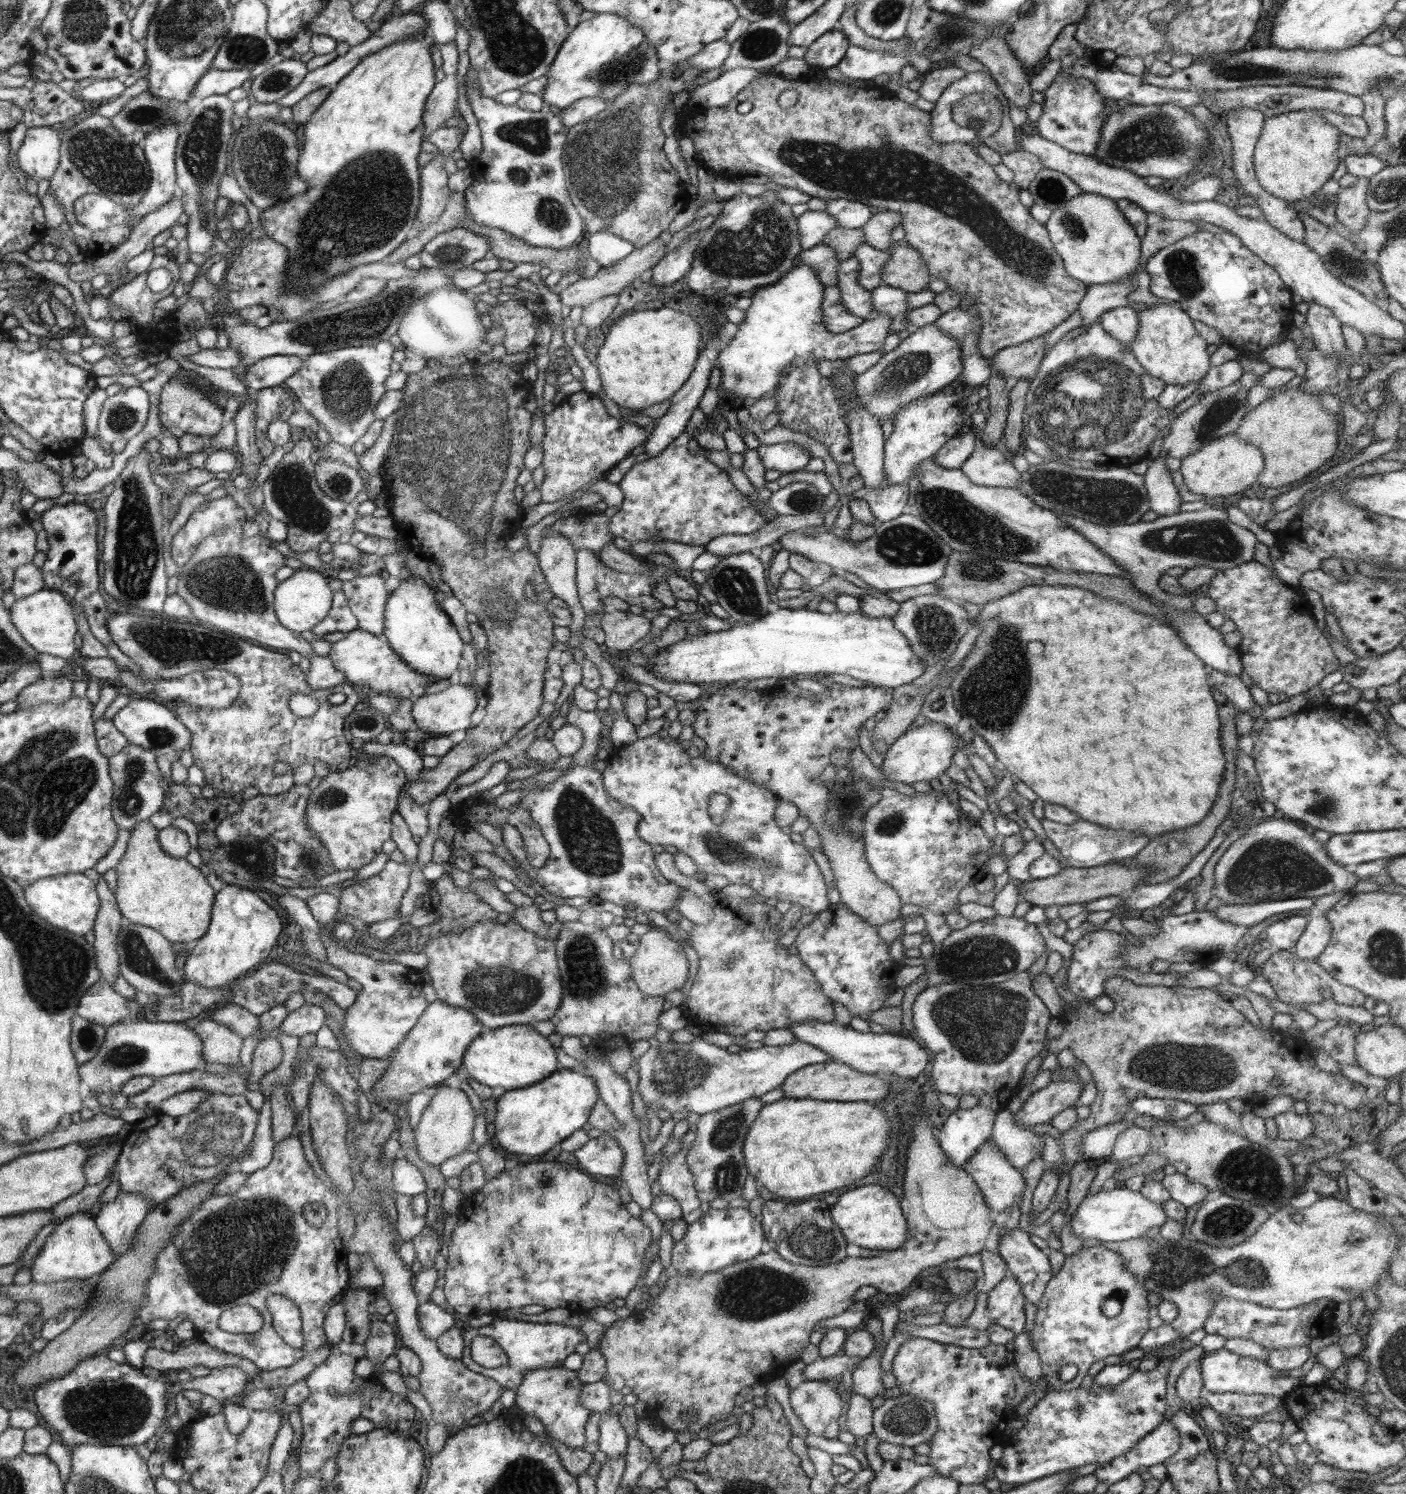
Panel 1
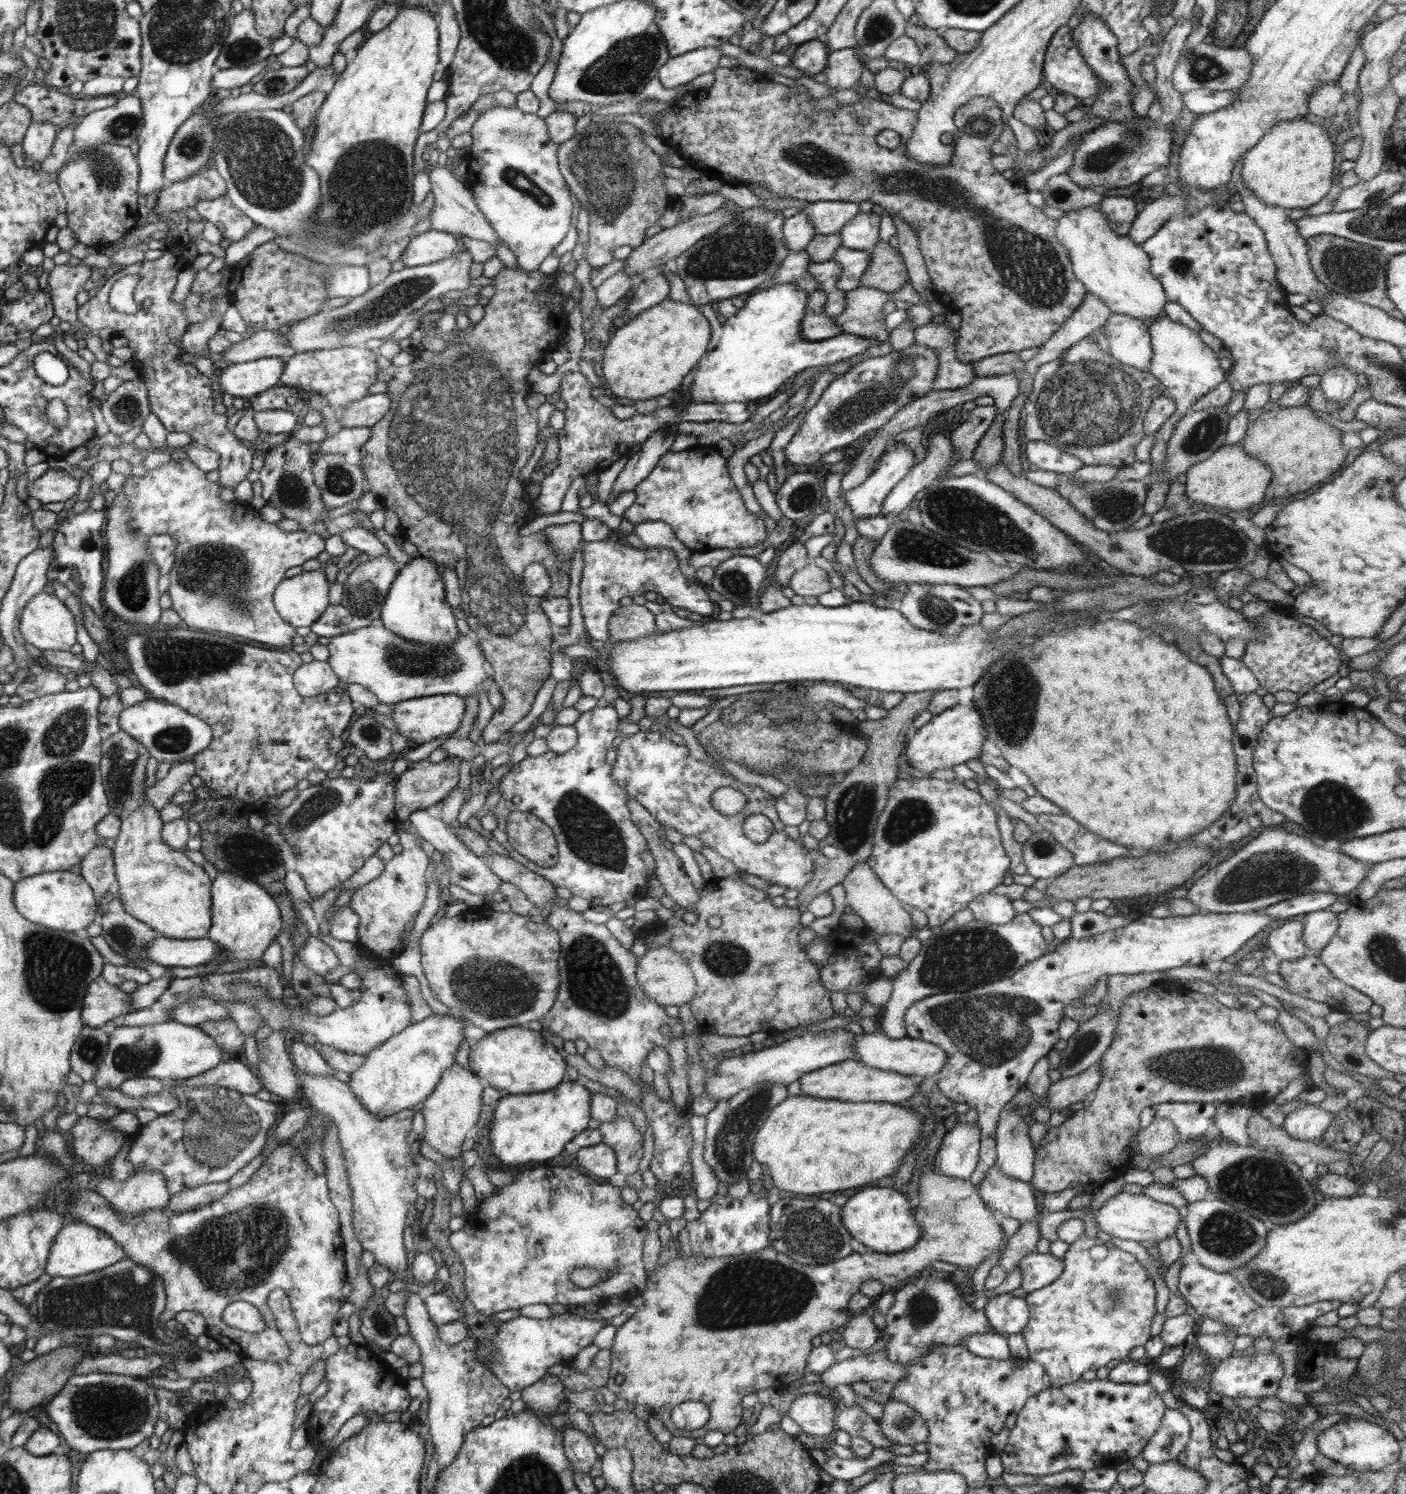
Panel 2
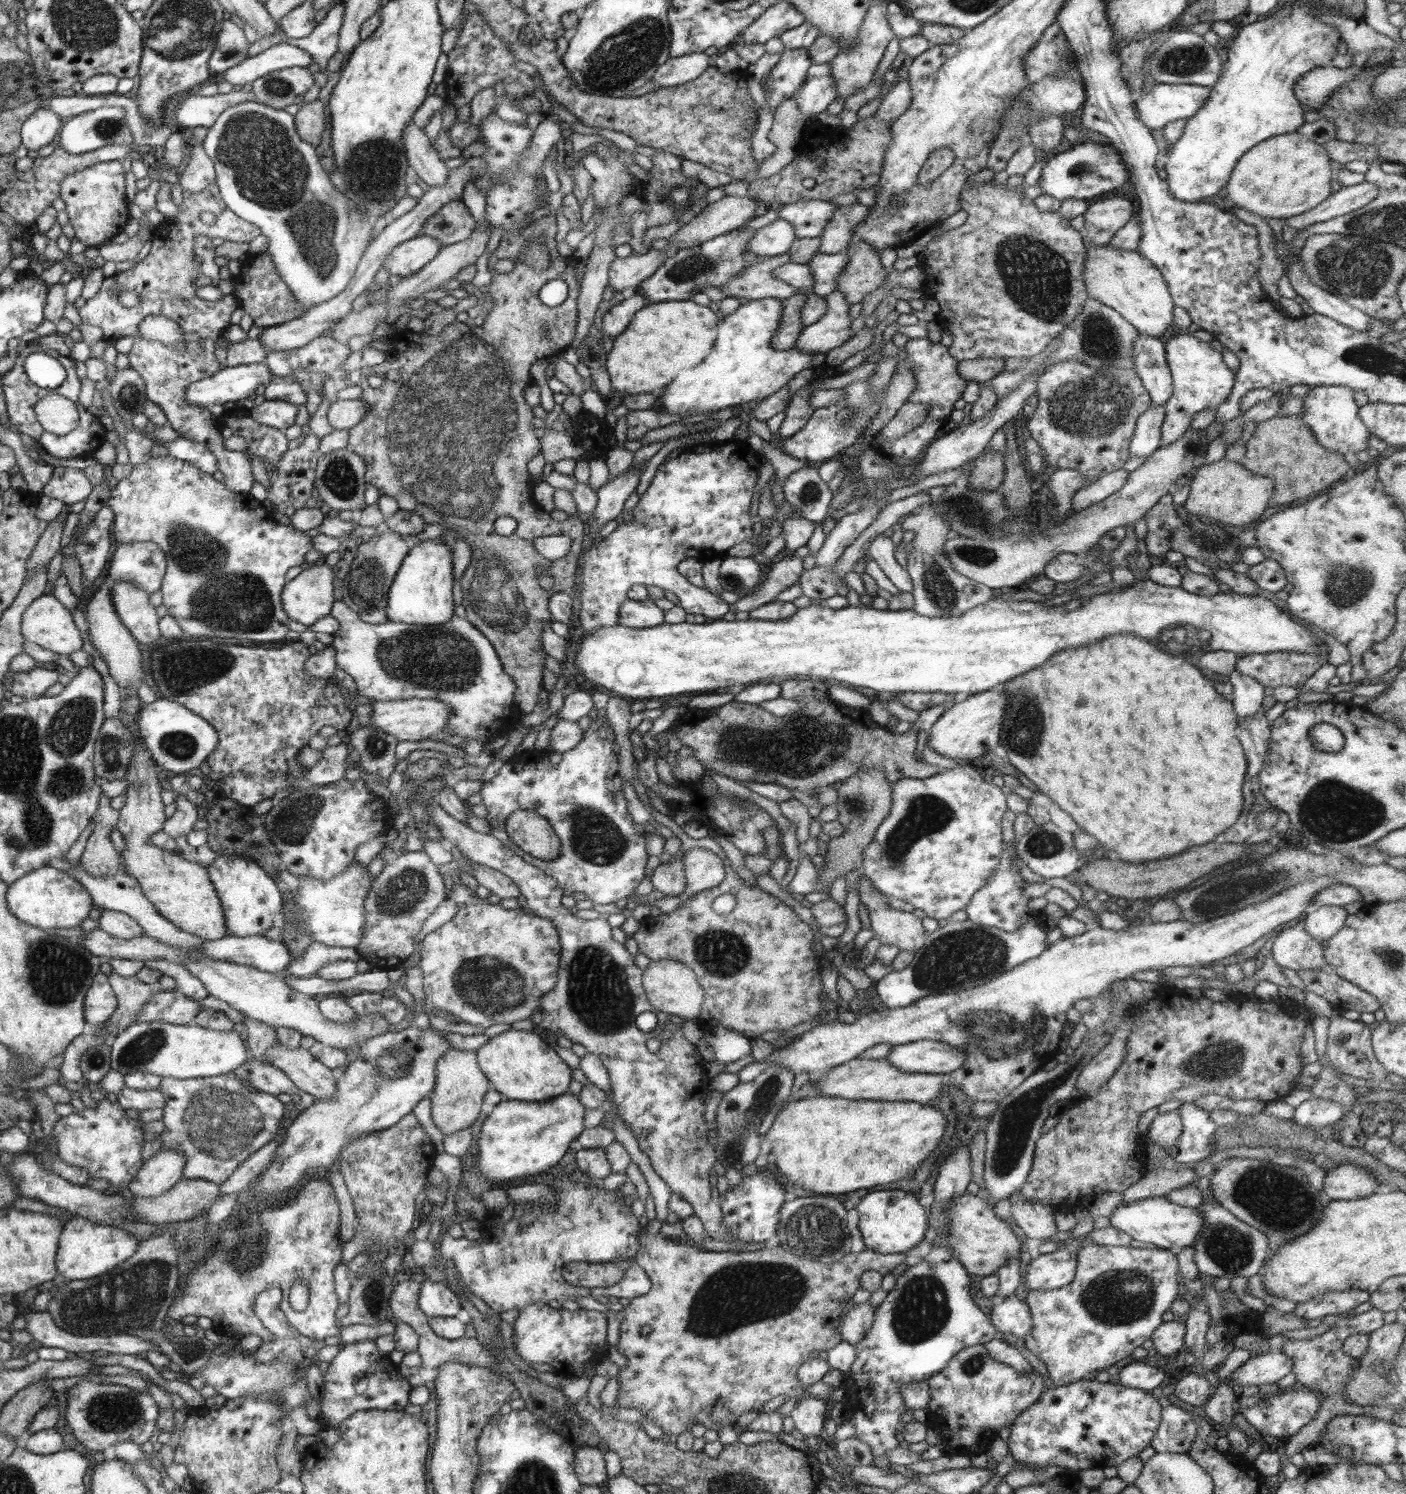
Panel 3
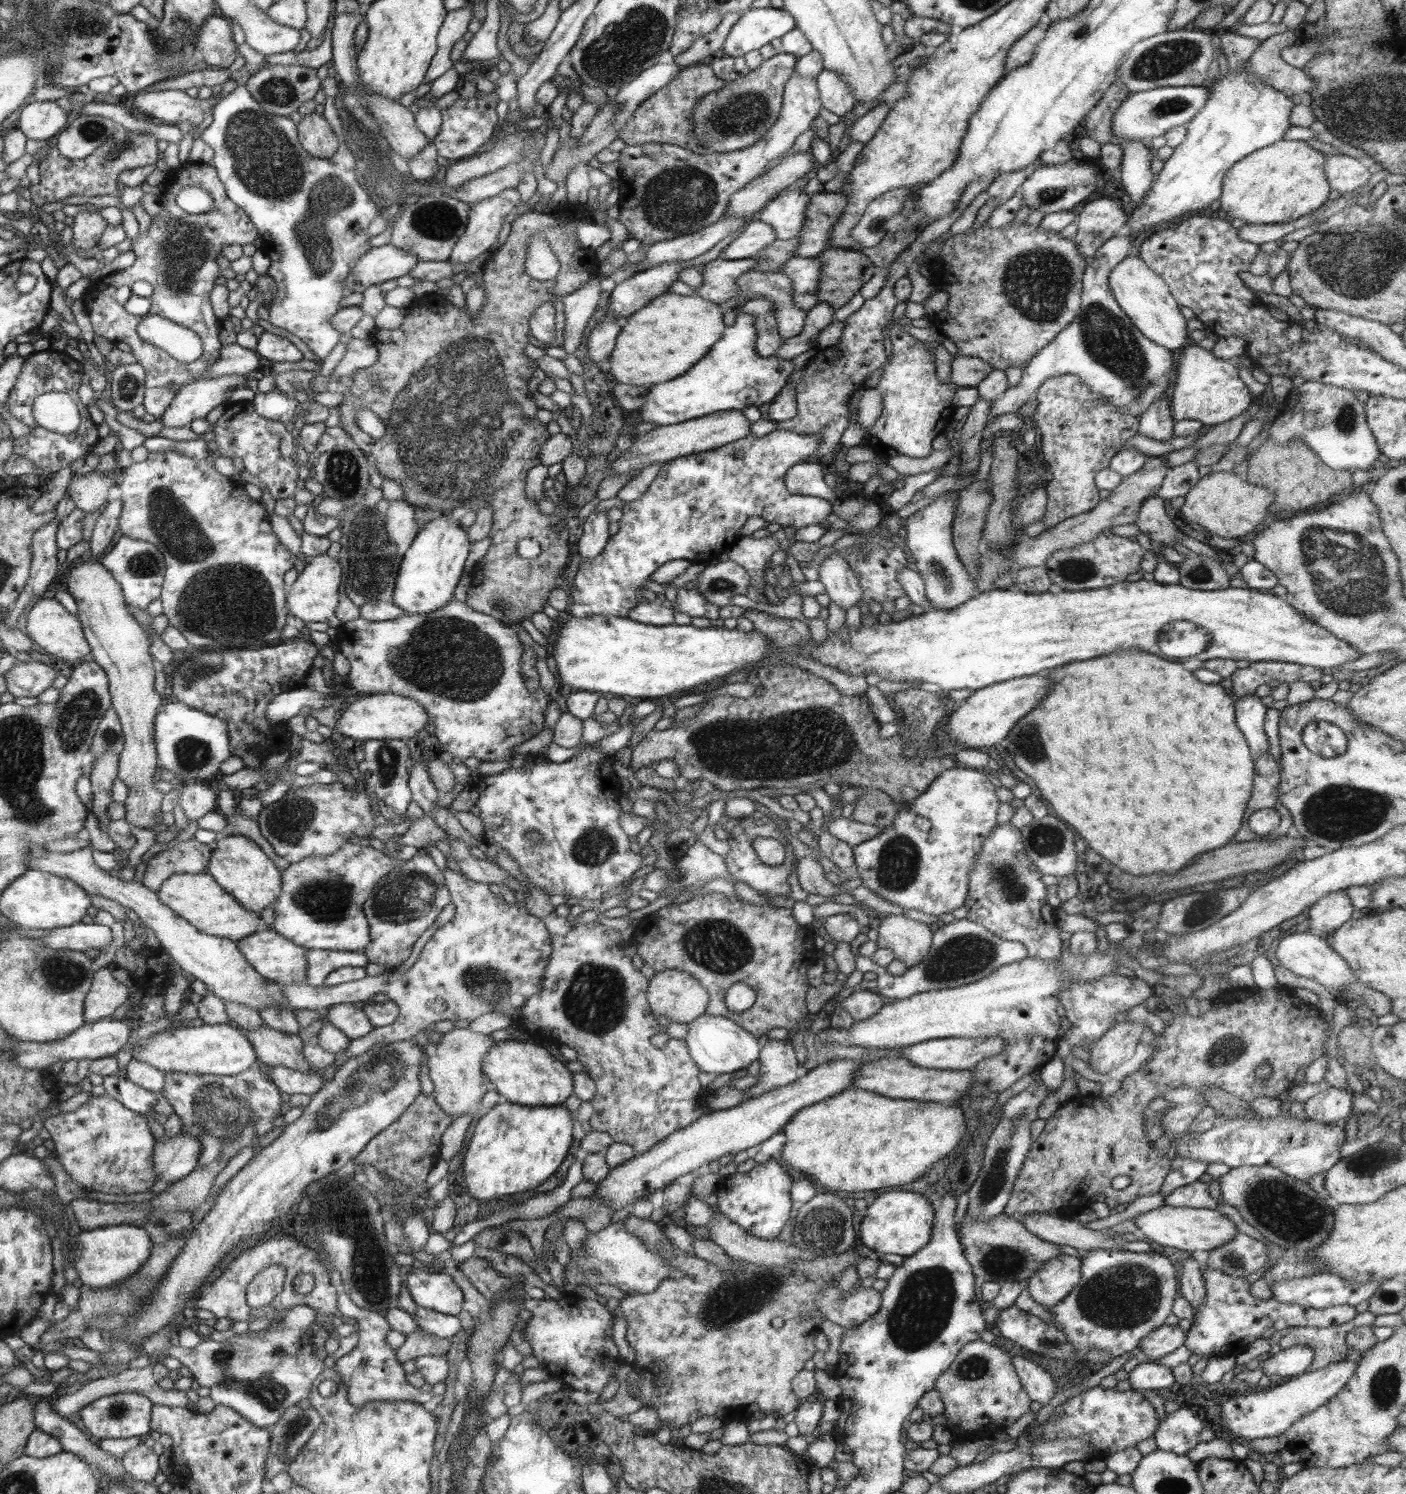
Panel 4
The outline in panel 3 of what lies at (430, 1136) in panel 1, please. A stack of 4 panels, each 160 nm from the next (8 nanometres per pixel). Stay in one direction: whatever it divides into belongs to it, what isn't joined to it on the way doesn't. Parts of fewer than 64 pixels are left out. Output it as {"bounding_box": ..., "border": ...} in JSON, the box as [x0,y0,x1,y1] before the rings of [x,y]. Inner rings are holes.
{"bounding_box":[429,1048,494,1136],"border":[[[451,1048],[441,1057],[435,1069],[438,1081],[434,1093],[429,1096],[432,1100],[431,1115],[434,1124],[443,1136],[448,1136],[475,1124],[480,1114],[482,1098],[485,1098],[494,1088],[494,1084],[483,1073],[483,1070],[480,1070],[476,1050]]]}

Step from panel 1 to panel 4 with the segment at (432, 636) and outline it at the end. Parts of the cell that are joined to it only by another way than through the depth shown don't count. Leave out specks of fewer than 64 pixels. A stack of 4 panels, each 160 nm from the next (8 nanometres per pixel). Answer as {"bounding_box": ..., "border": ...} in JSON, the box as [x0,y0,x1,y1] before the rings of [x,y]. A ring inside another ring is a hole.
{"bounding_box":[393,515,470,615],"border":[[[441,515],[420,529],[418,535],[402,558],[393,590],[393,602],[406,615],[431,614],[444,609],[454,596],[454,588],[464,572],[464,562],[470,552],[466,529],[457,521],[449,523],[448,515]]]}

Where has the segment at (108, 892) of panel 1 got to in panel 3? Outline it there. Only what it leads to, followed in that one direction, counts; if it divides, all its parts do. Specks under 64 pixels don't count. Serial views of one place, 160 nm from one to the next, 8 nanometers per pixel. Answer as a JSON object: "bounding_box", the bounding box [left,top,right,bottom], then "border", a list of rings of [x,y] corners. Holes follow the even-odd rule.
{"bounding_box":[79,795,123,876],"border":[[[105,795],[93,817],[98,824],[85,843],[85,850],[80,856],[79,865],[83,866],[88,874],[114,876],[120,872],[123,858],[110,841],[112,826],[117,824],[118,819],[119,811],[110,807],[110,798]]]}

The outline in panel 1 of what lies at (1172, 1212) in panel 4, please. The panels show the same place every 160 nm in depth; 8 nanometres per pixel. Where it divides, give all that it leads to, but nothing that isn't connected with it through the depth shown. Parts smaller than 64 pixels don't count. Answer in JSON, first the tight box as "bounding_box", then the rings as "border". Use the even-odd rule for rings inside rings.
{"bounding_box":[1069,1186,1167,1242],"border":[[[1126,1186],[1103,1188],[1096,1194],[1088,1194],[1069,1219],[1072,1233],[1082,1239],[1094,1239],[1100,1242],[1128,1242],[1146,1234],[1154,1233],[1167,1221],[1162,1205],[1150,1202],[1138,1191]]]}

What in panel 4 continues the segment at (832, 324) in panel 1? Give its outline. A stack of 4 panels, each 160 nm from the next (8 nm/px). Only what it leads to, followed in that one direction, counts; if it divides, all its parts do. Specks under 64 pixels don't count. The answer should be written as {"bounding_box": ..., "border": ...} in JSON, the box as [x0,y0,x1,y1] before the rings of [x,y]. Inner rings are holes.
{"bounding_box":[742,297,784,357],"border":[[[762,297],[750,299],[742,304],[742,313],[755,316],[756,352],[763,357],[775,356],[784,338],[777,329],[773,302]]]}

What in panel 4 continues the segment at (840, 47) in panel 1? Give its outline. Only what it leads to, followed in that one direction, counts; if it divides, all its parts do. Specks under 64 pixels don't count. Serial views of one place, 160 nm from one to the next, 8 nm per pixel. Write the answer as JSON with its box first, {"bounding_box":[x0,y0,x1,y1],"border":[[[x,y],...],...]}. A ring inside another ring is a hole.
{"bounding_box":[692,53,796,153],"border":[[[781,53],[766,59],[744,78],[728,82],[720,90],[706,94],[696,101],[692,113],[695,136],[707,152],[732,153],[754,146],[766,138],[776,124],[783,103],[785,84],[796,71],[796,56]]]}

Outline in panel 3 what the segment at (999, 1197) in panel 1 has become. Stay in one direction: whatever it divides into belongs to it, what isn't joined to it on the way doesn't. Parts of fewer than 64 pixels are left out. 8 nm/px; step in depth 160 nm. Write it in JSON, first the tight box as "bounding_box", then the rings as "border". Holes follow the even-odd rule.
{"bounding_box":[1007,1192,1059,1240],"border":[[[1020,1192],[1012,1193],[1007,1199],[1011,1202],[1010,1212],[1016,1224],[1028,1238],[1050,1240],[1059,1232],[1053,1217],[1055,1208],[1038,1201],[1026,1200]]]}

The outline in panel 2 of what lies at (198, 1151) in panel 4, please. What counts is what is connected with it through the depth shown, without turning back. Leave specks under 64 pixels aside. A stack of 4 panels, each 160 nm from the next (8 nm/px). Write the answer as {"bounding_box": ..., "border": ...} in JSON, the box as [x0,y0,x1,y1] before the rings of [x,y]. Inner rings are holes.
{"bounding_box":[92,1170,172,1216],"border":[[[160,1170],[137,1172],[120,1182],[111,1177],[92,1175],[92,1186],[121,1216],[163,1209],[168,1206],[172,1195],[167,1189],[166,1175]]]}

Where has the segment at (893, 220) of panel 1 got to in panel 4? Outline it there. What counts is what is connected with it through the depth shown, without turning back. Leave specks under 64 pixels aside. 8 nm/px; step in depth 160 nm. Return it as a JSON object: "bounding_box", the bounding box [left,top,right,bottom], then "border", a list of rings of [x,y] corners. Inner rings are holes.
{"bounding_box":[795,190,847,258],"border":[[[825,190],[810,197],[798,236],[801,245],[795,250],[795,256],[818,258],[829,247],[832,227],[847,208],[845,198],[847,196],[841,192],[829,193]]]}

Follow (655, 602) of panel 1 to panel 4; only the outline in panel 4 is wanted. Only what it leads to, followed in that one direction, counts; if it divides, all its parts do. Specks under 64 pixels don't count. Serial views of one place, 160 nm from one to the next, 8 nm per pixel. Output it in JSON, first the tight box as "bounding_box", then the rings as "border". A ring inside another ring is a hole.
{"bounding_box":[569,432,833,620],"border":[[[772,432],[756,438],[752,434],[717,449],[707,450],[686,457],[678,457],[664,463],[648,490],[638,500],[626,503],[622,509],[620,530],[610,536],[604,551],[592,560],[581,560],[569,589],[570,614],[575,618],[591,618],[596,615],[616,615],[625,618],[638,606],[636,592],[648,580],[658,566],[670,560],[686,559],[692,564],[716,564],[726,551],[742,537],[742,527],[752,516],[760,516],[766,523],[782,527],[804,528],[812,524],[824,524],[833,511],[833,504],[817,497],[804,497],[788,493],[785,486],[787,471],[801,462],[818,461],[821,438],[816,434]],[[678,589],[677,599],[674,603],[669,600],[659,602],[666,608],[674,609],[684,613],[692,618],[706,618],[708,620],[717,620],[720,617],[720,606],[710,604],[707,598],[697,589]]]}

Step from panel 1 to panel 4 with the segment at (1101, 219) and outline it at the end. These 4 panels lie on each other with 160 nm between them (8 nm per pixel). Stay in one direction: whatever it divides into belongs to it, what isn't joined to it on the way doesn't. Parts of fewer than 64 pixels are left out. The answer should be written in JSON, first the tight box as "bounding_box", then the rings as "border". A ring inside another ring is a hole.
{"bounding_box":[1108,255,1190,353],"border":[[[1128,255],[1123,258],[1110,272],[1108,282],[1120,308],[1146,338],[1175,353],[1190,344],[1190,334],[1186,332],[1187,320],[1180,313],[1169,286],[1154,270],[1150,270],[1139,255]]]}

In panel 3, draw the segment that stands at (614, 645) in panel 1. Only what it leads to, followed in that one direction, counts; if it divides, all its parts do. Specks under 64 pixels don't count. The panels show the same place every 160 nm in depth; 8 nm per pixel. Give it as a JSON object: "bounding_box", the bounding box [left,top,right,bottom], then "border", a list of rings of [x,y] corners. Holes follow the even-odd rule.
{"bounding_box":[619,598,665,629],"border":[[[647,598],[645,601],[628,599],[620,609],[619,624],[636,629],[663,625],[665,613],[654,604],[651,598]]]}

